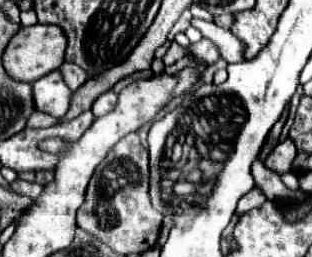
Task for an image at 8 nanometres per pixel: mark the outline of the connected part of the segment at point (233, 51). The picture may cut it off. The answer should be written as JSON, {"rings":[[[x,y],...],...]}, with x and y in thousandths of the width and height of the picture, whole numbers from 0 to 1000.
{"rings":[[[628,70],[615,74],[612,93],[641,117],[654,148],[676,156],[702,187],[705,214],[731,245],[756,245],[785,230],[785,175],[734,117]]]}

